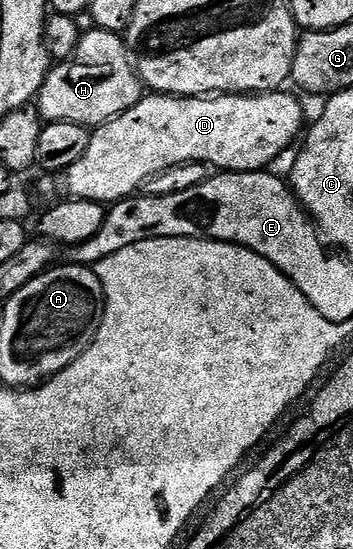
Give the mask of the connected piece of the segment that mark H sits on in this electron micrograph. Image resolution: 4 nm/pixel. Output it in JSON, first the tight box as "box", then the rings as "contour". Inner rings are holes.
{"box":[37,28,145,130],"contour":[[[94,28],[91,32],[80,35],[77,48],[67,60],[58,61],[47,73],[45,82],[41,86],[37,97],[37,107],[40,116],[47,122],[73,122],[94,130],[99,125],[119,116],[125,110],[129,110],[145,95],[145,85],[139,79],[139,73],[135,71],[133,57],[127,50],[124,37],[118,32],[106,32],[100,28]]]}

